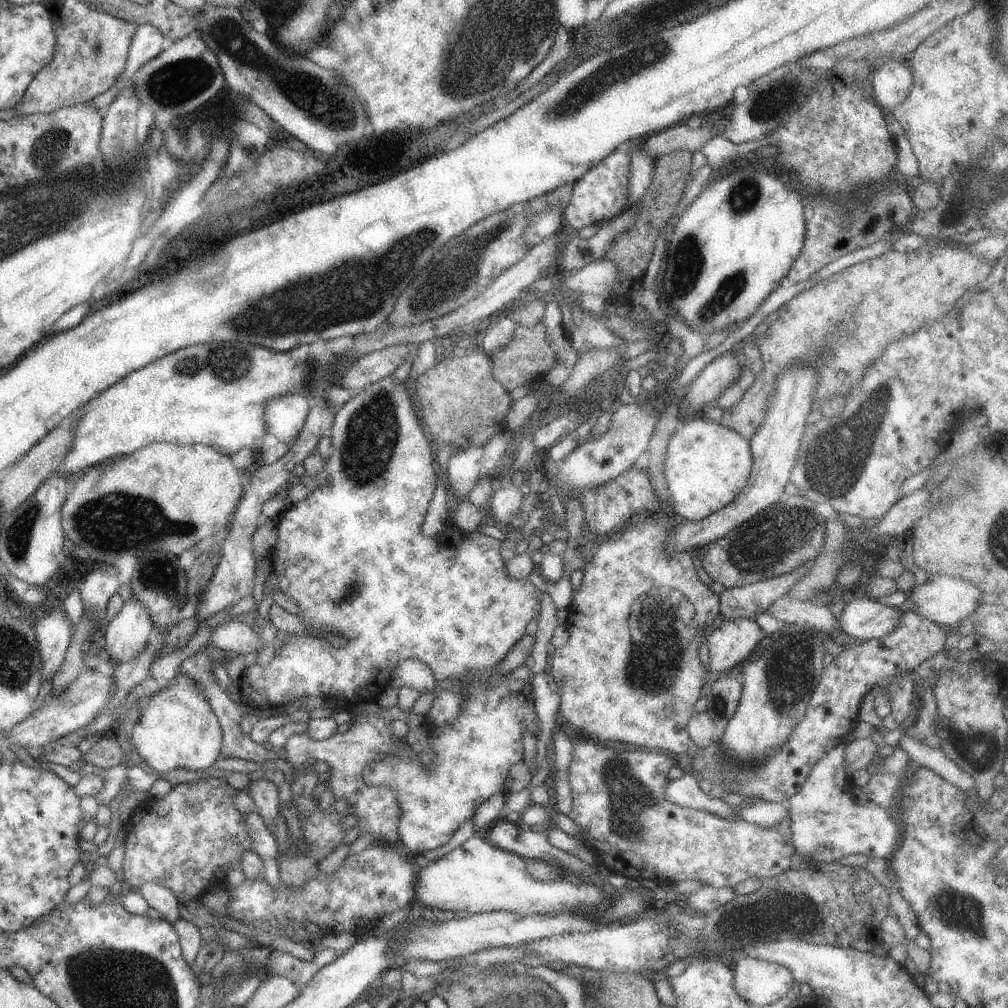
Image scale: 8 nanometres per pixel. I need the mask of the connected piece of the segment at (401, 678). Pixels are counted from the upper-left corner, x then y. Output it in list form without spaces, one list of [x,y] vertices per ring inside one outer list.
[[[413,659],[402,660],[390,672],[388,684],[393,687],[407,687],[420,690],[420,694],[425,691],[435,691],[436,682],[431,669],[422,662]]]

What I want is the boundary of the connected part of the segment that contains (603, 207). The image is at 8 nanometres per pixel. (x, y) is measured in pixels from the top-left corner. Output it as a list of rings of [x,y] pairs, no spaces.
[[[613,149],[606,157],[585,171],[579,180],[571,184],[570,197],[562,208],[561,220],[578,231],[589,225],[597,225],[614,219],[626,208],[627,181],[630,174],[628,171],[629,163],[629,153]]]

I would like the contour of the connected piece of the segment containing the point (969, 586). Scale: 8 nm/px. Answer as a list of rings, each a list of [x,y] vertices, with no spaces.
[[[929,575],[921,585],[915,585],[908,594],[913,608],[911,611],[920,617],[937,623],[940,627],[956,628],[958,622],[969,616],[980,604],[979,596],[983,594],[973,583],[960,578],[943,575]]]

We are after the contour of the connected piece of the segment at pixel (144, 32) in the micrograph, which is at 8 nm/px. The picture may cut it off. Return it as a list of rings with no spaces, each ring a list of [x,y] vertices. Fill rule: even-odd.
[[[150,24],[138,25],[131,37],[124,69],[118,77],[119,80],[130,79],[141,63],[157,56],[173,42],[173,39],[165,38],[157,28]]]

